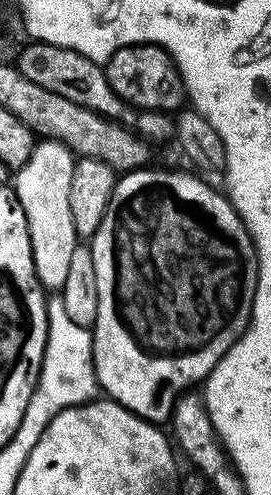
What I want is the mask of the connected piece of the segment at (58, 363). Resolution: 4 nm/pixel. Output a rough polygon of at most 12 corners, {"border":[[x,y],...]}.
{"border":[[48,301],[48,338],[22,419],[98,393],[92,331]]}

